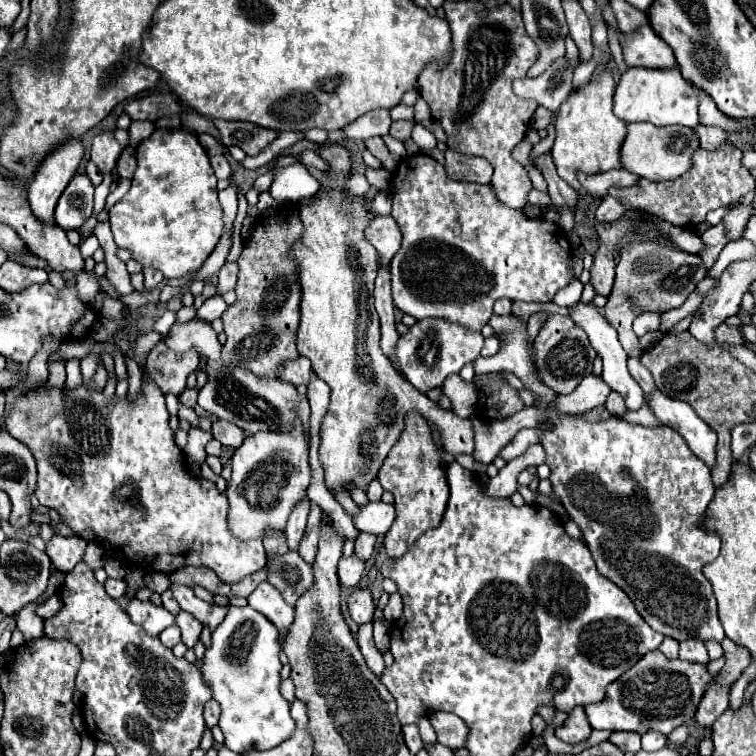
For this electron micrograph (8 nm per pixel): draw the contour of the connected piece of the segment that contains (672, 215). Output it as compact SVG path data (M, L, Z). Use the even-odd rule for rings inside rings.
M724 143L714 151L696 149L692 155L692 167L678 177L676 181L648 181L640 179L632 187L612 189L612 197L620 201L624 207L642 209L652 213L664 221L670 221L678 227L696 227L706 221L706 213L718 207L734 205L742 195L754 189L754 177L742 165L742 149L734 147L732 143Z

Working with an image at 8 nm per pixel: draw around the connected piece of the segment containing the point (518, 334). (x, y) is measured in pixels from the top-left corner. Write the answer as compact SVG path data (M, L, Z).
M492 315L490 321L488 321L488 325L494 329L496 337L500 339L500 351L498 351L496 355L492 355L492 357L478 357L476 361L472 361L474 371L476 371L476 373L512 371L512 373L524 383L524 387L538 397L536 403L534 403L534 407L536 407L536 409L542 409L542 411L546 413L546 407L548 407L548 405L554 405L556 399L558 399L558 395L556 395L546 383L542 383L542 379L540 379L538 373L536 373L536 367L534 367L532 357L530 357L530 343L528 343L526 323L524 323L524 321L518 321L514 315Z

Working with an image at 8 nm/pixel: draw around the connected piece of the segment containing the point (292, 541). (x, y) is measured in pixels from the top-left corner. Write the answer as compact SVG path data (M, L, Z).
M304 497L304 501L300 501L294 511L290 513L290 519L288 519L288 525L286 525L286 537L288 537L288 545L290 545L290 551L296 551L298 547L298 541L302 539L304 535L304 527L306 527L306 521L308 521L308 513L310 513L310 499Z

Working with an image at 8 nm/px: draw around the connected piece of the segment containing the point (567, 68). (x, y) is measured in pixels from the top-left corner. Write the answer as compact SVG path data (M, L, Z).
M558 57L540 77L514 79L512 89L522 99L534 99L538 105L558 111L562 101L572 91L572 73L574 73L574 67L570 59Z

